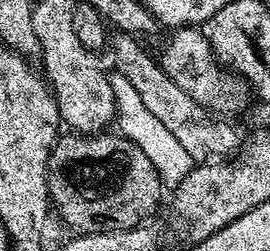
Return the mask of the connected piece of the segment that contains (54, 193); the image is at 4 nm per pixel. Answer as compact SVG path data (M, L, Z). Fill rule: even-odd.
M101 131L95 134L67 134L61 135L57 139L56 145L52 148L52 153L48 159L48 199L51 207L58 215L64 219L64 224L68 228L73 228L72 232L79 235L90 234L102 234L104 231L118 231L122 229L132 229L143 225L158 208L162 200L162 190L164 190L164 183L155 170L154 166L150 163L150 158L146 157L146 154L142 153L142 150L138 149L134 143L130 142L124 136L119 134L113 134L113 136L107 136L107 131Z

